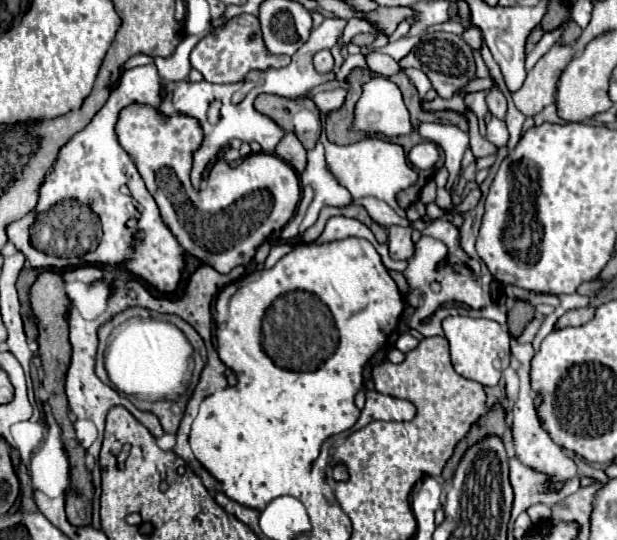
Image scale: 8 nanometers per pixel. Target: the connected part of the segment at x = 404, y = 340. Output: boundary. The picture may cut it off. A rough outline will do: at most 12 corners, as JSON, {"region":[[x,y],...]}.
{"region":[[411,333],[395,341],[395,347],[403,353],[415,349],[419,345]]}

